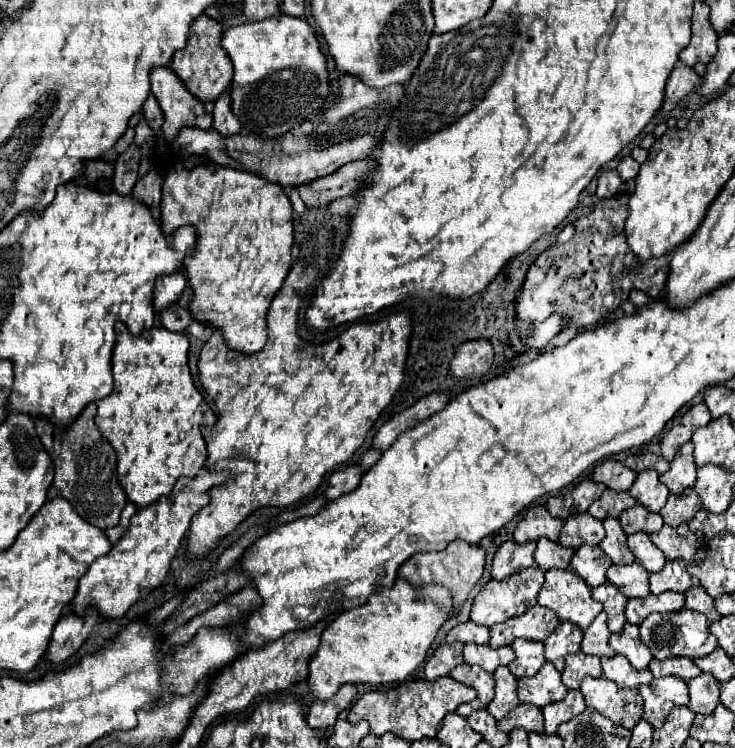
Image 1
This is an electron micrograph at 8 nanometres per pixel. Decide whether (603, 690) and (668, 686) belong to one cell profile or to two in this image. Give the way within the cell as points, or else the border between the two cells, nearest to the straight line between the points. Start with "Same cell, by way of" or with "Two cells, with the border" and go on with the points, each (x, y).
Two cells, with the border (638, 689), (639, 693), (642, 695), (642, 698), (644, 699), (643, 718)

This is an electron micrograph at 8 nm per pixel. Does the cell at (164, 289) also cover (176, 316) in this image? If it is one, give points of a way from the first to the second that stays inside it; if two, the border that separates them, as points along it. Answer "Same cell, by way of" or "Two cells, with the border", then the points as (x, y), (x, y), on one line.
Two cells, with the border (158, 313), (159, 311), (161, 311), (162, 308), (167, 308), (171, 305), (176, 304)

